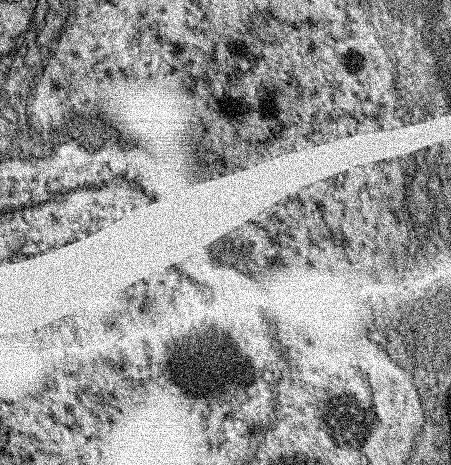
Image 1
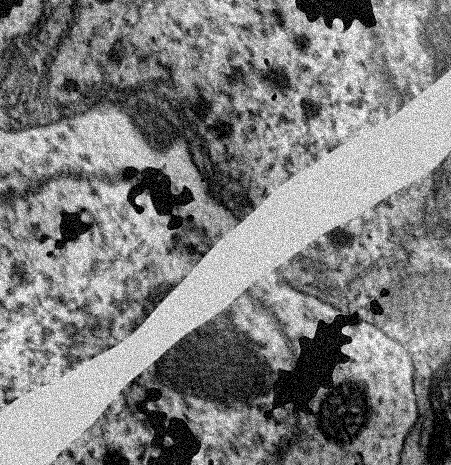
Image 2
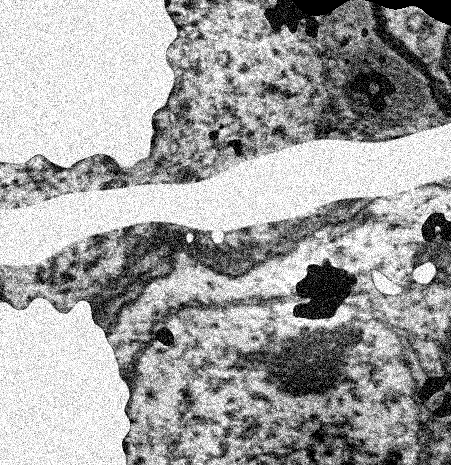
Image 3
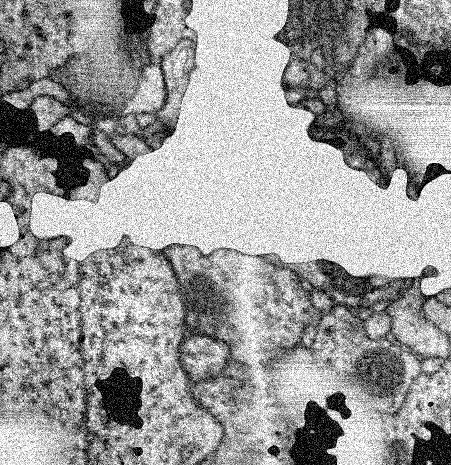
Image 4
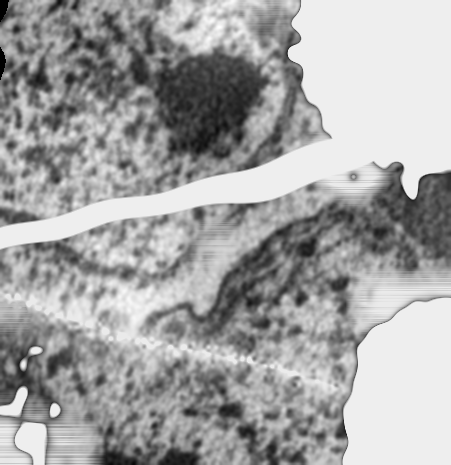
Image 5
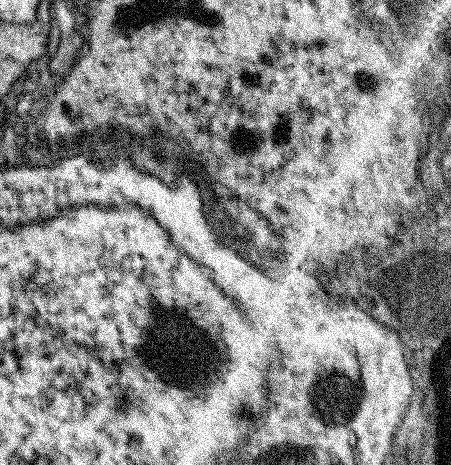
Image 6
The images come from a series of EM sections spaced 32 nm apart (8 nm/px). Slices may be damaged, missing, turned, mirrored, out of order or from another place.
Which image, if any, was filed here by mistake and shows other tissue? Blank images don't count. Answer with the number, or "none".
4

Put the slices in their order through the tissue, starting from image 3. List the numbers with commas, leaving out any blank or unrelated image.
3, 1, 6, 5, 2

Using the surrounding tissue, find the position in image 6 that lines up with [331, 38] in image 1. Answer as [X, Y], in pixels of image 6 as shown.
[341, 58]

